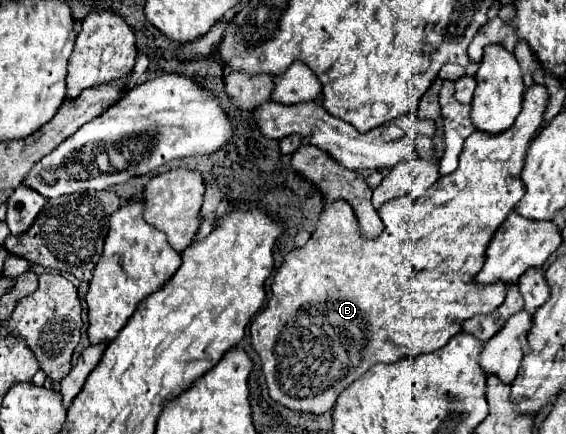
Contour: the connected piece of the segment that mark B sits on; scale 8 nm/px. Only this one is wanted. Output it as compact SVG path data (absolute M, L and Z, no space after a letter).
M534 84L526 90L522 112L506 132L496 136L480 130L472 132L464 142L458 168L452 174L440 178L414 202L406 202L406 196L402 196L380 208L384 232L374 240L360 236L356 216L346 202L338 200L322 210L306 246L288 252L276 270L272 298L250 326L252 346L262 360L268 394L274 402L298 412L324 414L332 410L338 394L374 364L390 364L408 356L434 352L460 332L464 320L496 312L504 302L506 286L500 282L478 286L474 276L484 264L484 252L492 234L524 196L520 172L534 132L542 124L546 104L546 88Z

